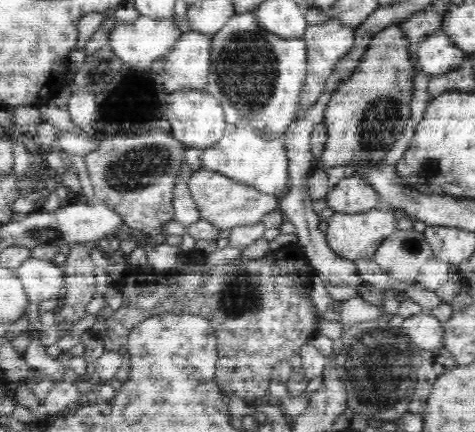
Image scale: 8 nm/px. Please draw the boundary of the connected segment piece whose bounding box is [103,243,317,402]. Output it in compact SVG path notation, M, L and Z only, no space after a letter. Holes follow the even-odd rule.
M297 244L276 247L260 260L242 266L210 265L205 256L194 249L178 256L176 270L158 272L153 268L130 270L122 282L124 304L112 316L106 316L109 332L105 335L105 351L126 354L127 337L140 320L160 312L194 313L210 320L218 334L217 348L219 362L215 382L226 396L236 396L244 401L256 402L266 394L271 381L271 369L282 361L289 361L295 369L302 364L300 348L308 343L317 332L315 306L302 298L302 292L310 286L303 252ZM187 265L203 270L201 283L194 292L176 288L176 272Z

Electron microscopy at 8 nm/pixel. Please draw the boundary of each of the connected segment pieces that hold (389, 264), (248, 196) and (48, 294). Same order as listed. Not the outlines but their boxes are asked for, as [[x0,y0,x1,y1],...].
[[372,228,433,282],[187,168,279,231],[16,258,66,309]]

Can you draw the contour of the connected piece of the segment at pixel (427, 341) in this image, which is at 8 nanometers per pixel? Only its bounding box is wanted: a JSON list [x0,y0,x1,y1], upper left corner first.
[401,311,444,354]

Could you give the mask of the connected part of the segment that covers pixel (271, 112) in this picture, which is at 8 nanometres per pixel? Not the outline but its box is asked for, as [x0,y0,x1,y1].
[206,11,308,139]

